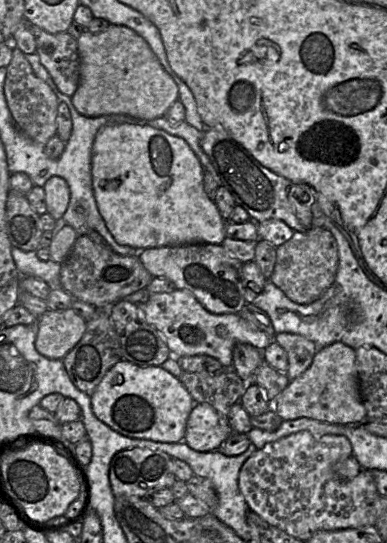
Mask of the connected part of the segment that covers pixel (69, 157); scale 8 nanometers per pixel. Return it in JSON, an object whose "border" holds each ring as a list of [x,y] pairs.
{"border":[[[36,53],[25,54],[26,59],[30,63],[34,74],[46,82],[50,88],[53,90],[60,102],[64,102],[70,111],[72,119],[72,133],[70,139],[65,143],[65,149],[62,155],[58,159],[51,159],[47,161],[47,168],[41,171],[41,179],[49,177],[50,175],[59,176],[63,178],[70,189],[70,201],[68,207],[62,216],[61,219],[56,221],[56,226],[52,231],[53,236],[64,226],[71,226],[77,233],[78,236],[88,235],[89,231],[96,231],[99,233],[108,246],[117,254],[123,256],[134,256],[138,255],[138,250],[127,245],[118,244],[112,234],[109,232],[106,224],[99,213],[99,210],[96,205],[93,186],[92,186],[92,174],[91,174],[91,155],[92,155],[92,146],[95,139],[95,136],[99,129],[107,124],[122,124],[130,123],[136,125],[147,125],[146,119],[139,119],[133,116],[124,115],[124,114],[110,114],[103,115],[99,117],[86,117],[77,112],[75,107],[72,104],[71,98],[63,94],[57,86],[54,84],[51,76],[45,67],[41,64],[39,56]]]}

